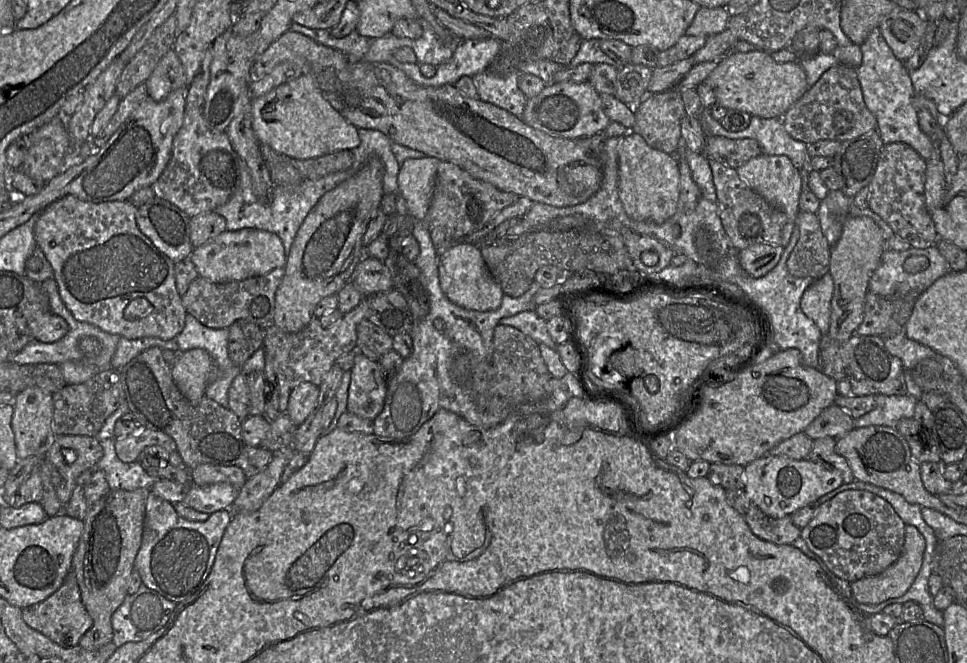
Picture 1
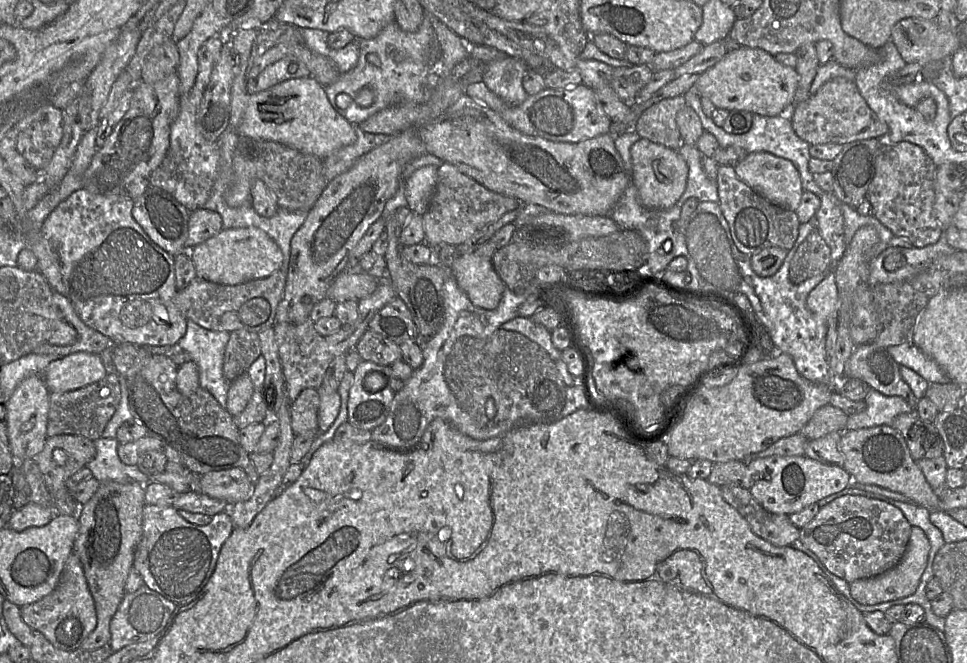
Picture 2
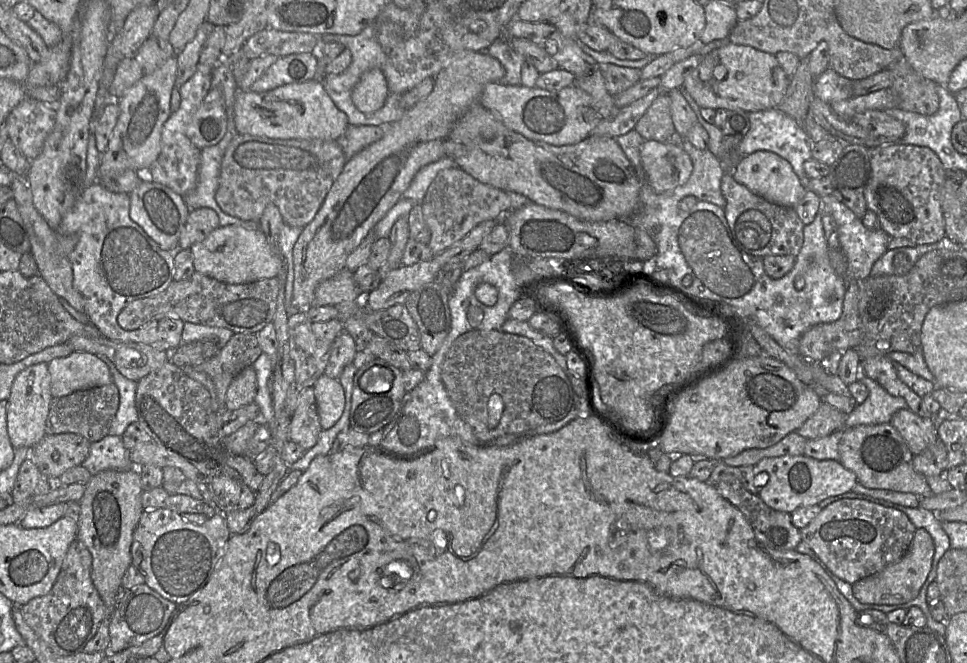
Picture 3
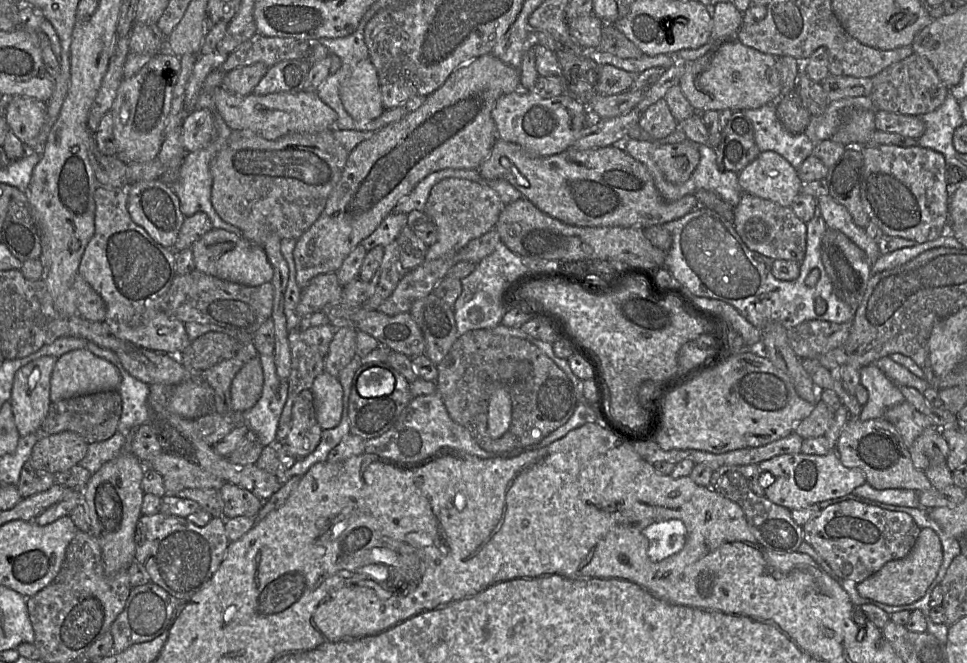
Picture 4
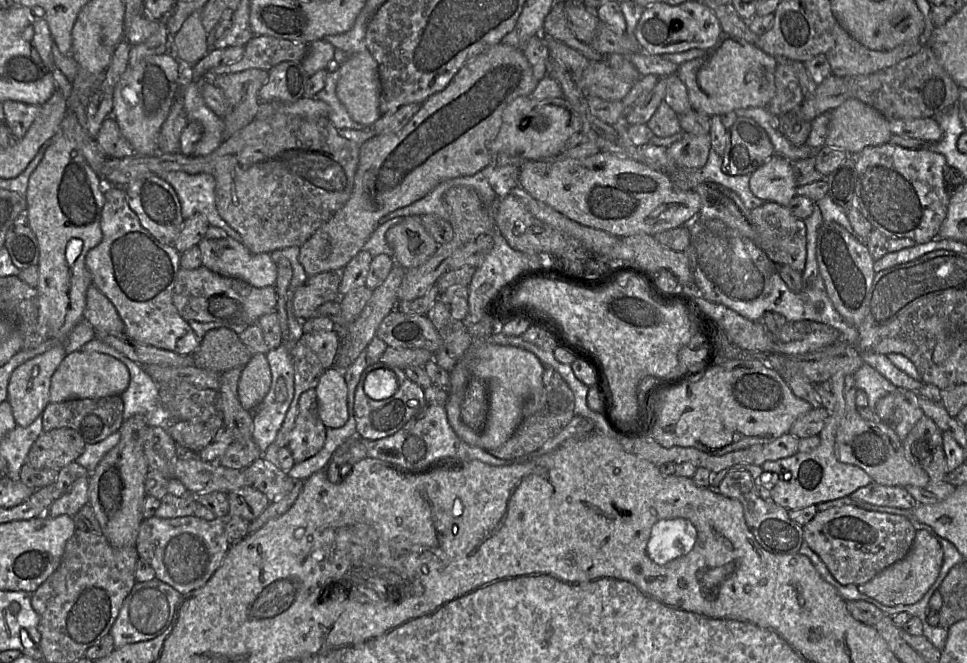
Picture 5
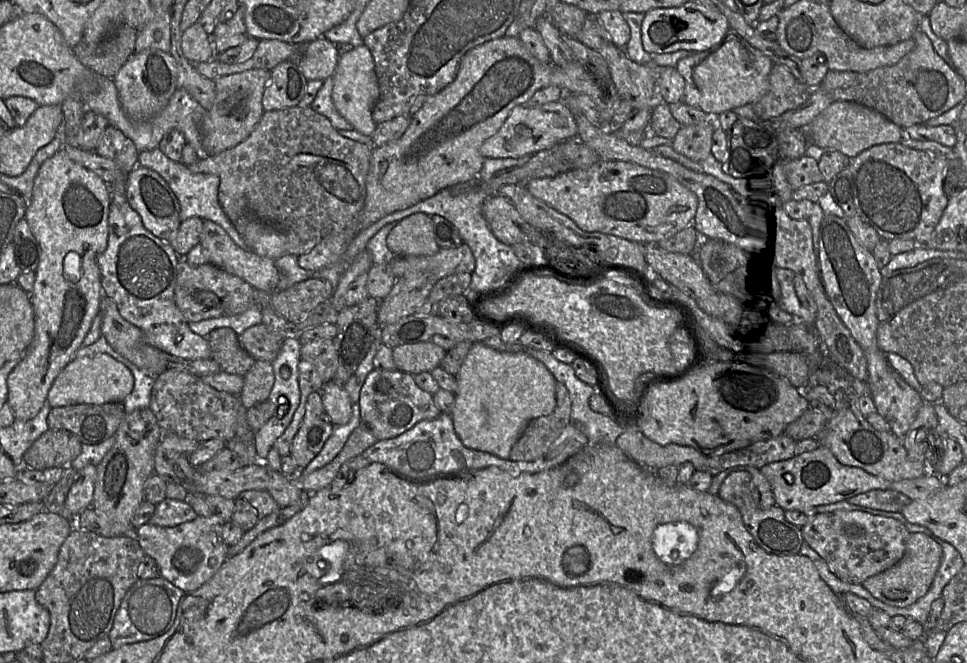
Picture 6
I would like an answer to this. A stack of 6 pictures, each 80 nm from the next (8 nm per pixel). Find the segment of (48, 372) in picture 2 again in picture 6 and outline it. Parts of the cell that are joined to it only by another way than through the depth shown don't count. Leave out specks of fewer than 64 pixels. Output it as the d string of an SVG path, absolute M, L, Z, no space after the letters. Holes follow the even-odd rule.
M108 354L72 359L58 374L52 383L47 402L51 407L62 407L74 404L101 405L111 402L122 402L134 388L134 377L121 362Z

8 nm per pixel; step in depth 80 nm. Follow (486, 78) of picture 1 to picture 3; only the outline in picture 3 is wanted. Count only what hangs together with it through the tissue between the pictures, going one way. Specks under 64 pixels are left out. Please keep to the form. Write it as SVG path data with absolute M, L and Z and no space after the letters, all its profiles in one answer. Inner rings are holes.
M505 38L497 39L486 52L497 59L505 69L505 75L501 82L509 86L521 86L522 66L525 58L517 53Z

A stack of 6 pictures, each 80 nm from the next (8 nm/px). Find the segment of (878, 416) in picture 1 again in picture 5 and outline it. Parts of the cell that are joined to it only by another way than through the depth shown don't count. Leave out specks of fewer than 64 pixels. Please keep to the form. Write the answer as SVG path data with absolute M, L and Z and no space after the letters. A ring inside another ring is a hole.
M863 364L860 369L858 369L854 375L854 380L857 389L863 390L868 396L868 408L874 410L877 402L885 397L886 395L892 393L897 389L897 387L888 381L884 376L882 376L877 370L868 364Z

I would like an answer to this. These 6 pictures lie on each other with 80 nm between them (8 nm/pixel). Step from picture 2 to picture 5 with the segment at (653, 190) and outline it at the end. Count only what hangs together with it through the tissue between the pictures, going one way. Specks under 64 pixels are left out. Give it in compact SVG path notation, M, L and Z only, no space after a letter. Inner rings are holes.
M686 133L680 141L667 147L667 154L680 167L701 168L706 164L711 148L709 133Z

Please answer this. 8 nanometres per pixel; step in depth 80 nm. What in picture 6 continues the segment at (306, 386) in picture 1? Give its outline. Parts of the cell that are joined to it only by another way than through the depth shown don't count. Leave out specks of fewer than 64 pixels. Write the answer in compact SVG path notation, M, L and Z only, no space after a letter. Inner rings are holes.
M321 392L311 393L302 423L291 445L291 455L299 468L305 468L319 454L332 433L332 426L323 406Z

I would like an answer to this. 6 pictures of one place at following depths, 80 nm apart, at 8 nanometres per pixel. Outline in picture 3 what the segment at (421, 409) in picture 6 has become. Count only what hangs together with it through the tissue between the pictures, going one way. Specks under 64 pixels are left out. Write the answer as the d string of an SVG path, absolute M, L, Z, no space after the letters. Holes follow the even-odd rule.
M373 359L357 369L353 377L349 424L357 432L370 435L389 424L397 415L406 394L403 371L382 359ZM374 365L389 367L394 375L391 389L381 394L369 394L359 387L362 374Z

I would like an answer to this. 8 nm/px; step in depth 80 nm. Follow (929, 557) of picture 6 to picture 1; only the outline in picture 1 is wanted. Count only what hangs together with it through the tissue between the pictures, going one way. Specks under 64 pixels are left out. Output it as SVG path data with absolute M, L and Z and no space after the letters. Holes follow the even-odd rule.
M906 525L899 558L883 572L851 582L853 598L864 604L879 604L905 594L920 571L925 545L920 531Z

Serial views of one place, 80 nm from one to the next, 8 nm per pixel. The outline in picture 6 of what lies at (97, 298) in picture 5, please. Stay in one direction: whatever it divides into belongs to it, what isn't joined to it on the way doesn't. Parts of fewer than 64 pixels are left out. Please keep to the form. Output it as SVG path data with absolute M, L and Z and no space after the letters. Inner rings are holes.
M103 295L101 333L119 354L155 379L171 366L172 355L148 344L143 332L125 320L109 297Z

